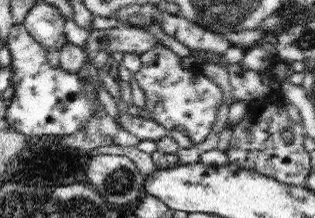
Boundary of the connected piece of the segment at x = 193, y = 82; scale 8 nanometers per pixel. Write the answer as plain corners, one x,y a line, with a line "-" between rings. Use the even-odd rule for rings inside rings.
158,46
140,55
141,67
134,72
135,80
146,96
142,118
154,119
166,129
177,129
186,136
186,141
198,144
212,132
218,108
222,106
222,91
201,71
200,64
189,70
180,66
180,57
164,46

